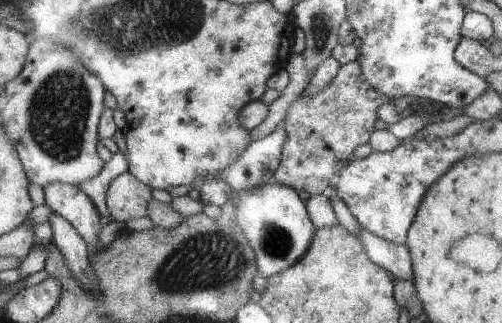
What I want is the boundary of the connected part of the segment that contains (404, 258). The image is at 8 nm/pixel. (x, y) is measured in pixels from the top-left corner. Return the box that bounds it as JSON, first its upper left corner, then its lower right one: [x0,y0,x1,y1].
[357,225,415,281]

